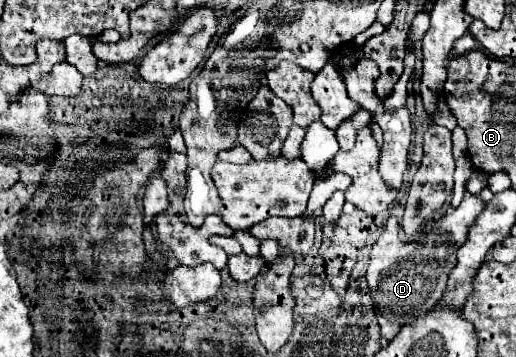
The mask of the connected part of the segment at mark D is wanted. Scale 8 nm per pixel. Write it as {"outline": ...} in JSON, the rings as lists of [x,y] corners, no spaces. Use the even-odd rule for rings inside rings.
{"outline":[[[465,195],[457,209],[447,209],[437,221],[429,223],[429,241],[401,241],[399,223],[395,217],[387,219],[385,231],[371,249],[371,261],[367,269],[367,283],[375,303],[375,313],[381,327],[381,337],[393,339],[401,325],[431,311],[447,283],[447,275],[455,267],[457,249],[465,243],[467,231],[475,217],[483,211],[483,201],[477,195]]]}

